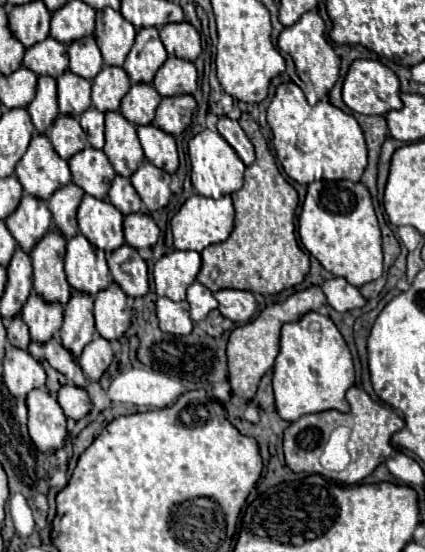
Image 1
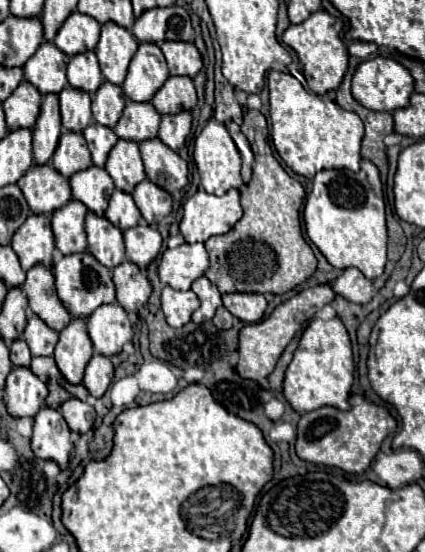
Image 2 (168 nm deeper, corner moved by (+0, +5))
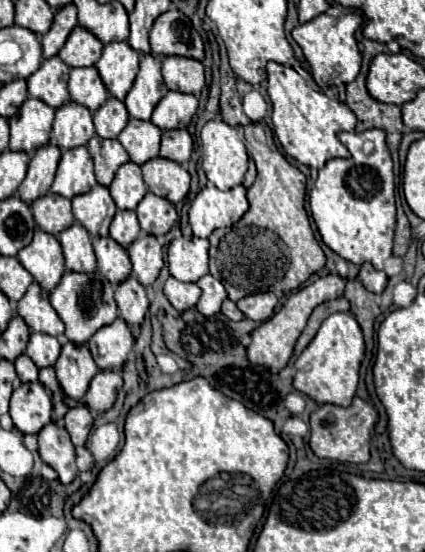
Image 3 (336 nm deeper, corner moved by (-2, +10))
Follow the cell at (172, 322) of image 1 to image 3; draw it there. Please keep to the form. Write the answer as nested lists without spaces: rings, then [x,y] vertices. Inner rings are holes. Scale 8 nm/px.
[[[168,278],[164,284],[164,294],[170,300],[170,304],[176,310],[188,310],[192,306],[196,306],[202,290],[196,284],[186,284],[186,282],[178,282],[176,278]]]

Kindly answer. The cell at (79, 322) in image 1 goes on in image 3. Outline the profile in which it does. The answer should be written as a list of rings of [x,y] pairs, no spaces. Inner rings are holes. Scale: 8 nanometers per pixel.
[[[70,342],[62,346],[62,354],[54,370],[56,370],[56,380],[64,390],[64,394],[78,402],[84,402],[82,398],[90,386],[90,380],[98,374],[98,366],[94,366],[90,350],[86,350],[86,346],[78,350],[76,346],[70,346]]]

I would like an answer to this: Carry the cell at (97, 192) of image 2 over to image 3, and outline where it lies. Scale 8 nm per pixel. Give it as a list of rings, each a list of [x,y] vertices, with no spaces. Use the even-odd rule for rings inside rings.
[[[96,184],[90,194],[74,198],[72,214],[76,222],[88,230],[90,236],[108,236],[108,226],[116,214],[116,206],[108,188]]]

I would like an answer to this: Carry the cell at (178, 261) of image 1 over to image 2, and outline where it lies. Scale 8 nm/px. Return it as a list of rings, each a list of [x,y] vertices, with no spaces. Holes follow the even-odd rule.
[[[184,243],[176,249],[166,249],[158,263],[158,277],[164,285],[176,291],[188,291],[194,279],[208,269],[208,253],[202,243]]]

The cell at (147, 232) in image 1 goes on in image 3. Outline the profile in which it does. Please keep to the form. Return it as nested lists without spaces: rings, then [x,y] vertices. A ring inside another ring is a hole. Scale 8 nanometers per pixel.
[[[150,236],[138,238],[138,242],[130,246],[128,256],[134,266],[134,276],[142,286],[150,286],[158,278],[164,266],[162,246],[158,244],[156,238],[150,238]]]

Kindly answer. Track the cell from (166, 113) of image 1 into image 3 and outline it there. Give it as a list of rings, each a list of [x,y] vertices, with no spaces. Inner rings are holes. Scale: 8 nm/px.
[[[188,130],[162,132],[162,146],[160,146],[162,158],[172,160],[176,164],[188,164],[190,154],[192,154],[192,138]]]

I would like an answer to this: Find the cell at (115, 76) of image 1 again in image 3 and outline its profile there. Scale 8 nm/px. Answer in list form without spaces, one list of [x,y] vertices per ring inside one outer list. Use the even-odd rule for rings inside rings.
[[[108,98],[106,104],[94,112],[94,126],[100,138],[110,140],[118,138],[118,134],[126,128],[126,124],[128,124],[126,106],[116,98]]]

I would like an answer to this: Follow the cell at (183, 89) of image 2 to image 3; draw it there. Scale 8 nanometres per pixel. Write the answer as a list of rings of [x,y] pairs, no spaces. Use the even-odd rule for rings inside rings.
[[[168,92],[162,102],[156,106],[152,114],[152,124],[158,126],[162,132],[166,130],[180,130],[186,128],[196,114],[198,100],[190,94],[174,94]]]

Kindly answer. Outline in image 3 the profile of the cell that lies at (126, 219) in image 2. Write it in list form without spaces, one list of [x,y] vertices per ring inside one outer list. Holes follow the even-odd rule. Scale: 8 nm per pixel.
[[[116,212],[112,224],[110,224],[110,238],[116,240],[124,250],[130,248],[130,244],[140,238],[142,230],[138,226],[136,214],[130,212]]]

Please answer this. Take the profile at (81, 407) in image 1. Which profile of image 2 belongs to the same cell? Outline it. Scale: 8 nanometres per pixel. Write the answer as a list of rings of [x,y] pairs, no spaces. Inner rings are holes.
[[[70,397],[68,401],[64,401],[60,405],[60,411],[68,423],[68,427],[72,431],[78,431],[78,433],[84,433],[84,431],[90,431],[92,425],[94,425],[94,419],[96,419],[96,411],[92,405],[76,399],[76,397]]]

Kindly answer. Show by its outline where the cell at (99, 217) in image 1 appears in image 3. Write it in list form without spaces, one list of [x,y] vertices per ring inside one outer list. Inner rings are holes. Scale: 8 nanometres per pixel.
[[[94,238],[92,244],[98,258],[98,268],[110,280],[110,284],[116,286],[130,278],[132,264],[126,250],[122,250],[118,242],[114,242],[112,238]]]

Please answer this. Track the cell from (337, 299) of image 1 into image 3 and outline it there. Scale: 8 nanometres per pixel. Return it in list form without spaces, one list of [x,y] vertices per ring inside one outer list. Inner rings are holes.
[[[364,264],[360,268],[360,280],[362,280],[362,284],[364,284],[366,290],[370,290],[374,294],[382,294],[382,290],[386,288],[388,276],[386,276],[386,272],[374,270],[372,264]]]

